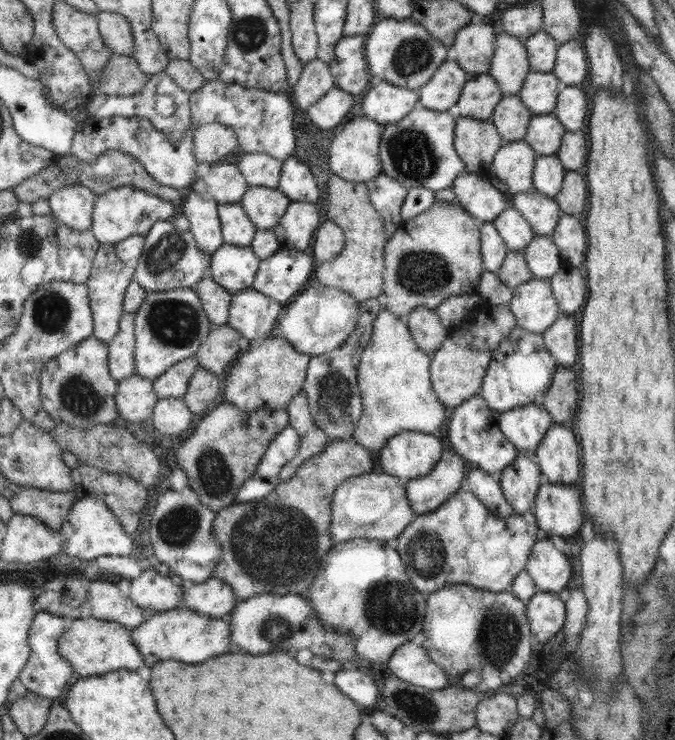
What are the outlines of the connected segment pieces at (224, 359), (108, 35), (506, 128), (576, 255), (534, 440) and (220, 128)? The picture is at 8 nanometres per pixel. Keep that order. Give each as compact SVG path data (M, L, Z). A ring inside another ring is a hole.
M228 324L213 326L194 356L200 367L220 374L228 372L238 356L240 333Z
M98 11L95 15L104 44L113 53L134 56L136 50L130 20L117 12Z
M504 95L496 105L490 121L505 142L524 141L532 115L518 95Z
M562 213L550 238L558 247L565 264L570 264L574 268L584 266L588 248L587 234L579 219Z
M528 404L499 413L501 433L515 446L518 454L531 457L552 424L550 413L543 406Z
M201 124L192 136L196 163L220 162L238 147L236 137L224 124Z

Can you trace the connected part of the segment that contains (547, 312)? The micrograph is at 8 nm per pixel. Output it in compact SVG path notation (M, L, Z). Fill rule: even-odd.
M533 279L512 289L509 308L516 324L528 332L543 332L561 314L547 280Z

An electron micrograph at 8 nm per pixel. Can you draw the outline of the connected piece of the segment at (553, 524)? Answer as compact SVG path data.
M544 480L538 488L533 515L542 536L569 537L580 530L586 514L579 487Z

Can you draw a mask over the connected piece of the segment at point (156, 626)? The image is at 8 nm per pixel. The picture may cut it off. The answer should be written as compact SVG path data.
M184 605L153 614L151 618L143 620L142 625L130 631L129 636L144 659L145 666L150 668L162 660L176 660L188 664L206 662L212 656L226 653L231 640L229 624L225 618L200 615Z

